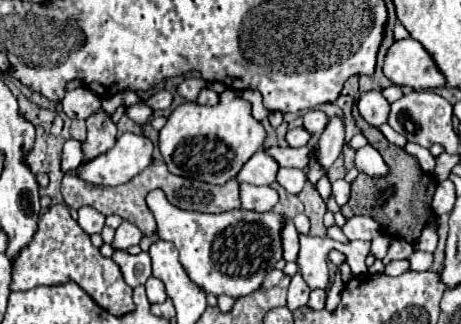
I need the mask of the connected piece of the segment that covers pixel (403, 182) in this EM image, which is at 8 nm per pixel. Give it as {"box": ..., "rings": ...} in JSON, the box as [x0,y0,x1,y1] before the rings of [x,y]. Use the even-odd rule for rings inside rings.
{"box":[342,76,436,244],"rings":[[[352,76],[346,84],[344,84],[344,90],[342,94],[352,94],[355,99],[355,103],[352,107],[352,114],[354,120],[356,120],[356,126],[362,130],[362,134],[368,138],[368,144],[372,144],[376,150],[380,150],[382,158],[388,162],[390,166],[390,174],[388,178],[368,178],[366,174],[360,174],[356,178],[356,182],[352,184],[352,194],[350,194],[350,202],[342,208],[342,214],[346,218],[352,218],[356,214],[364,214],[364,216],[370,216],[374,218],[382,232],[390,238],[402,238],[410,244],[414,244],[418,238],[420,238],[420,232],[424,228],[424,224],[430,220],[430,210],[432,210],[432,196],[434,196],[434,190],[436,190],[436,180],[426,174],[418,160],[414,156],[410,156],[406,150],[390,144],[384,134],[370,126],[368,122],[364,122],[364,118],[358,114],[357,102],[359,100],[359,77]]]}

